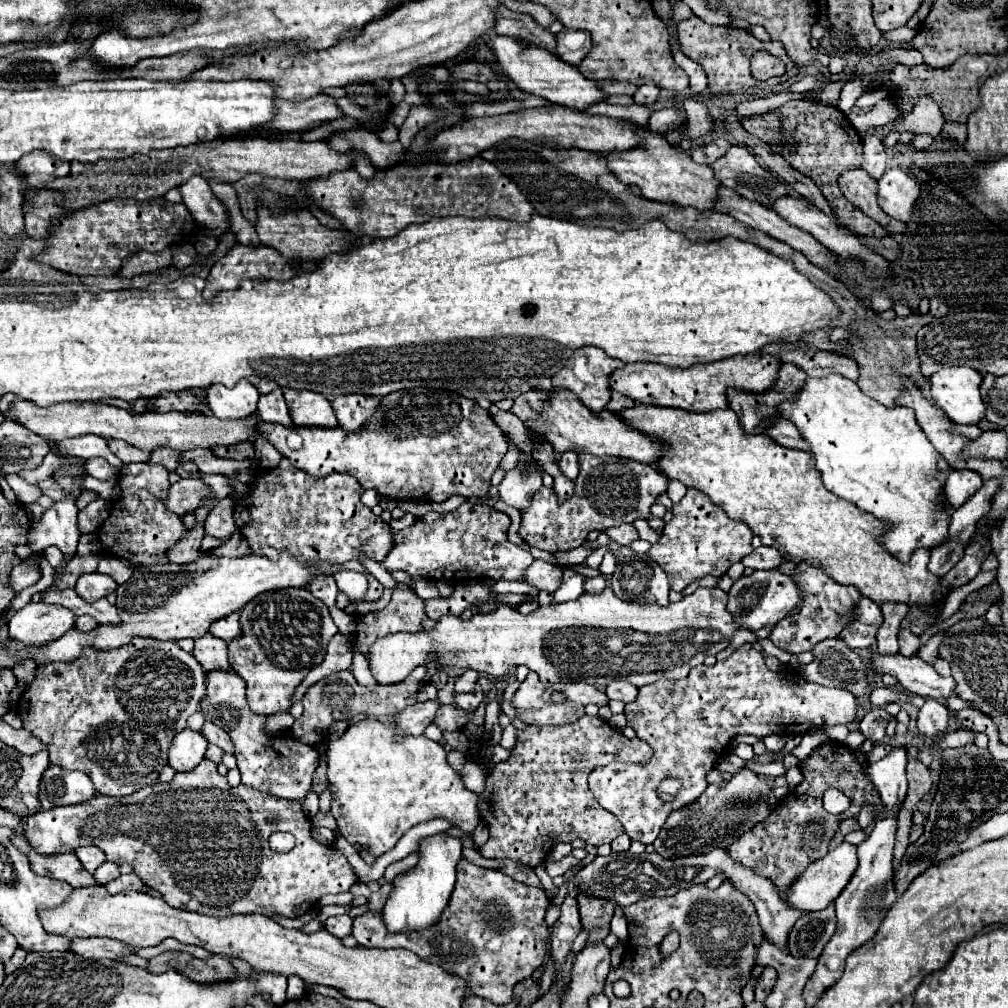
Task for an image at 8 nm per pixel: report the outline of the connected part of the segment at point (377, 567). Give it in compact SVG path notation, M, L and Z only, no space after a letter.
M363 554L359 556L359 562L369 570L369 574L373 574L385 588L393 588L395 586L395 580L391 578L391 574L379 564L379 562L369 562L369 558L365 558Z

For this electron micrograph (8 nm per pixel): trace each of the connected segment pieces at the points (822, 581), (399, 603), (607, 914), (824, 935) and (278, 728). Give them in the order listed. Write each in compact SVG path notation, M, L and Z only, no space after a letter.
M797 562L795 564L795 572L791 574L791 580L797 584L797 588L801 590L801 600L803 606L799 610L793 610L791 616L785 616L783 620L779 620L771 634L769 640L789 652L789 654L797 654L797 652L805 652L811 650L817 642L837 636L845 626L849 626L849 622L853 622L857 618L857 602L861 598L861 592L853 586L841 586L839 582L831 580L821 568L815 568L807 562Z
M393 590L383 610L357 614L357 632L353 634L355 648L367 656L375 640L395 632L417 634L423 630L421 622L425 618L425 602L413 590Z
M577 896L583 928L589 930L589 942L599 942L609 934L609 922L617 904L613 900L597 900L595 896Z
M831 902L825 910L807 912L801 916L789 932L789 954L791 956L819 956L823 946L829 942L837 926L835 904Z
M285 710L285 712L275 712L273 716L267 716L267 724L265 724L265 728L267 728L267 732L269 734L283 734L283 732L287 732L291 726L293 726L293 716L289 714L289 710Z

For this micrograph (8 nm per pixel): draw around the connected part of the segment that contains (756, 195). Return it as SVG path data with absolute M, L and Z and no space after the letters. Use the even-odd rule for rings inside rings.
M731 146L711 164L711 168L723 186L729 186L747 200L755 200L763 206L777 196L787 194L785 184L761 168L745 146Z

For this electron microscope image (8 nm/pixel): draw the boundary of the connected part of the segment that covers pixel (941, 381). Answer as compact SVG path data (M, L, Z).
M947 366L931 376L931 396L955 424L977 424L985 416L979 394L981 374L967 366Z

